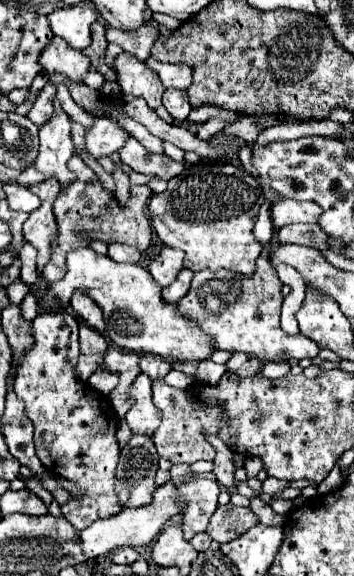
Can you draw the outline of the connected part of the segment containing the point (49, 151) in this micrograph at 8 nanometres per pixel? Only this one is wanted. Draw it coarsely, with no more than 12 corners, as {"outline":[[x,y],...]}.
{"outline":[[59,99],[39,129],[39,155],[17,183],[57,177],[75,181],[67,161],[75,153],[71,117]]}

